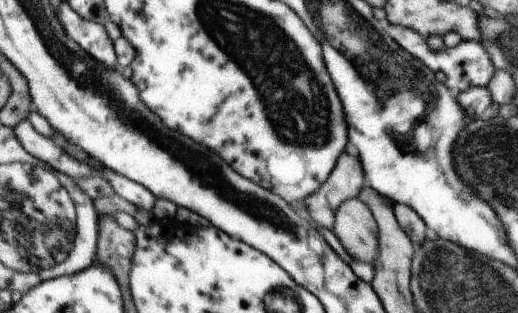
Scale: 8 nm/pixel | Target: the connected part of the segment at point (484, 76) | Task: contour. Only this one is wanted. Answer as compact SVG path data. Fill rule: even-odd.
M390 24L388 32L405 51L416 56L417 59L421 60L421 63L425 63L431 71L434 71L437 79L447 86L453 96L473 87L488 87L489 81L491 81L495 73L495 65L493 65L493 61L489 57L489 51L485 51L485 45L480 41L461 40L461 43L455 47L446 47L441 51L433 51L429 47L427 39L413 31L413 29Z

